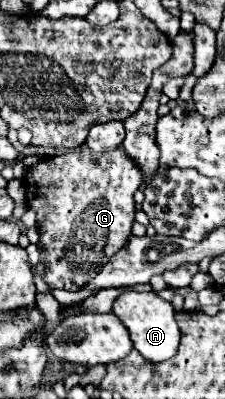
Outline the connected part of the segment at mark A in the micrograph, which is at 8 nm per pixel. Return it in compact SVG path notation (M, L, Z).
M125 291L121 293L113 307L111 313L127 327L131 341L135 345L135 349L151 363L159 363L159 361L167 361L177 353L179 347L179 327L175 321L175 311L171 307L171 303L163 301L159 295L151 293L137 293L137 291Z

